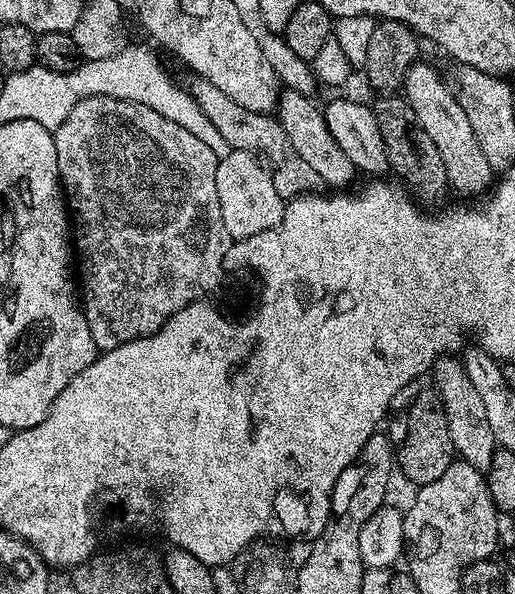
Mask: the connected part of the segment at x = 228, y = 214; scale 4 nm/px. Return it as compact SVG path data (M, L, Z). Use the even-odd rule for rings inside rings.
M232 151L229 156L219 157L220 165L216 171L218 182L218 202L222 206L222 223L226 225L226 234L229 241L245 240L254 234L262 234L262 230L270 230L282 222L284 205L286 201L274 190L274 182L270 182L270 174L262 167L260 162L249 152Z

